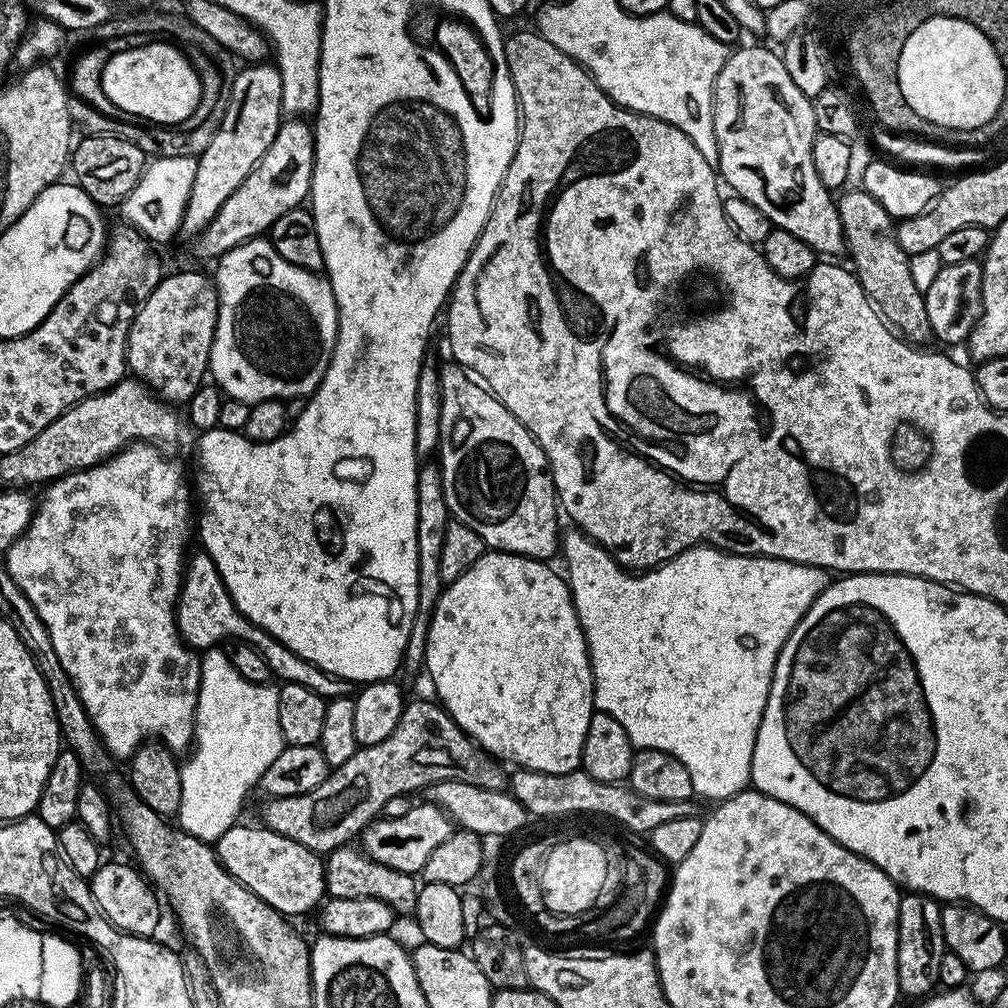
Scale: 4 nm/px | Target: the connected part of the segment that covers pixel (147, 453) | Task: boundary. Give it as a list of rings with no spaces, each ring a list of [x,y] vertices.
[[[133,442],[120,449],[109,460],[95,464],[92,468],[83,468],[71,472],[60,480],[53,480],[43,489],[44,497],[38,500],[32,513],[28,528],[3,553],[2,562],[8,568],[10,578],[18,582],[18,590],[30,598],[30,606],[38,610],[38,618],[46,622],[50,630],[50,642],[54,642],[54,651],[58,653],[58,662],[70,678],[86,714],[92,719],[96,732],[109,757],[127,761],[137,752],[141,744],[149,738],[155,738],[165,744],[170,751],[180,754],[193,743],[196,734],[196,695],[200,689],[200,656],[185,644],[180,631],[176,628],[176,600],[180,597],[180,583],[184,580],[186,553],[189,551],[188,539],[194,536],[194,500],[190,495],[190,480],[168,456],[159,452],[152,442]]]

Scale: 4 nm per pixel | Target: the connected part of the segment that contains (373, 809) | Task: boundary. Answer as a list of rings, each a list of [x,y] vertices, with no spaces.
[[[409,699],[402,710],[402,718],[398,718],[398,726],[394,726],[390,738],[369,748],[357,747],[354,758],[350,758],[350,762],[342,762],[342,766],[331,769],[322,786],[301,796],[271,797],[264,808],[263,827],[274,830],[286,838],[294,838],[294,842],[306,846],[311,852],[327,854],[355,841],[352,839],[355,836],[357,839],[363,833],[364,827],[383,813],[386,802],[401,794],[412,794],[415,788],[424,790],[434,782],[453,780],[466,782],[469,786],[482,786],[482,790],[505,791],[510,784],[509,773],[504,773],[505,765],[492,753],[480,747],[472,737],[467,736],[452,721],[443,706],[429,700]]]

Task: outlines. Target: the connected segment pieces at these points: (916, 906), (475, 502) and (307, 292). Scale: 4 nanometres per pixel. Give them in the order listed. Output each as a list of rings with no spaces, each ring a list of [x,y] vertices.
[[[904,894],[898,910],[898,986],[905,997],[927,997],[937,991],[939,970],[945,954],[941,905],[931,896]]]
[[[459,366],[445,367],[440,373],[440,401],[442,402],[442,422],[440,423],[440,442],[438,445],[438,467],[440,469],[440,481],[444,487],[446,494],[446,506],[450,513],[451,519],[460,520],[466,526],[470,526],[470,530],[475,530],[485,545],[489,549],[497,552],[513,552],[515,556],[528,556],[532,560],[551,561],[551,556],[557,555],[558,549],[562,544],[562,527],[556,521],[556,512],[558,516],[558,497],[556,494],[556,483],[552,480],[552,473],[548,466],[548,459],[540,444],[532,433],[527,432],[522,426],[522,422],[518,422],[518,418],[514,418],[514,414],[510,414],[510,410],[506,410],[506,406],[501,400],[496,399],[483,383],[477,382],[465,369]]]
[[[264,238],[247,240],[244,244],[234,246],[226,255],[219,257],[217,264],[220,265],[217,266],[216,272],[214,271],[214,283],[220,305],[218,306],[218,318],[216,319],[216,333],[212,339],[212,353],[208,359],[211,379],[215,381],[225,397],[233,400],[241,400],[251,405],[262,402],[263,400],[291,402],[295,396],[301,396],[301,398],[311,396],[316,391],[317,386],[322,382],[322,378],[330,366],[332,351],[336,345],[338,314],[336,313],[336,299],[332,293],[331,284],[328,283],[323,275],[308,272],[304,268],[299,268],[290,262],[286,262],[286,258],[282,258],[278,254],[278,250],[274,250],[272,243]]]

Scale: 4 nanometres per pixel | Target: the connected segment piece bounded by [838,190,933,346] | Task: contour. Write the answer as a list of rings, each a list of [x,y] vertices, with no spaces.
[[[847,192],[843,193],[844,197],[839,197],[838,207],[846,252],[847,255],[852,255],[851,267],[856,279],[885,324],[895,329],[908,343],[927,345],[927,340],[931,341],[933,335],[930,330],[930,318],[926,315],[924,293],[914,286],[909,255],[902,250],[898,242],[896,224],[892,216],[886,214],[886,210],[882,210],[882,206],[878,206],[878,202],[874,202],[868,192]]]

